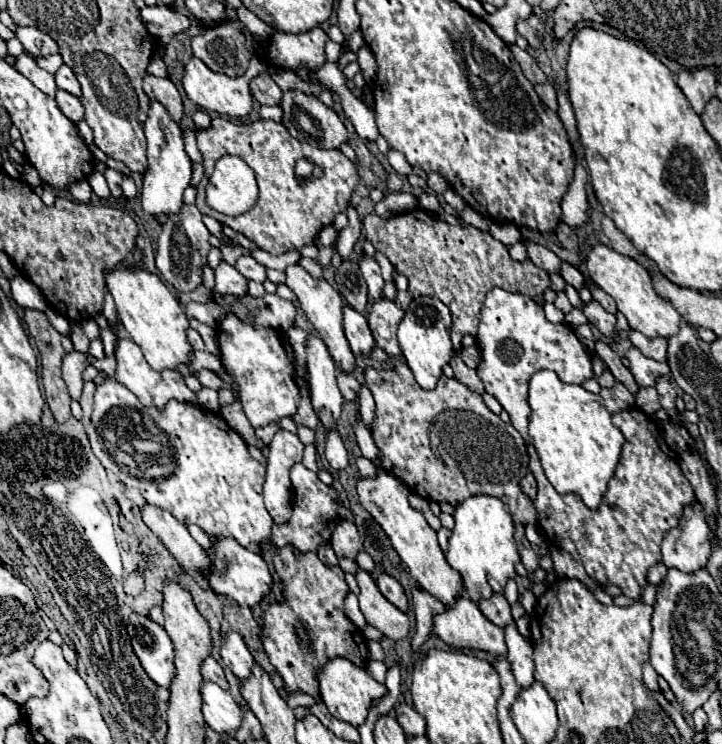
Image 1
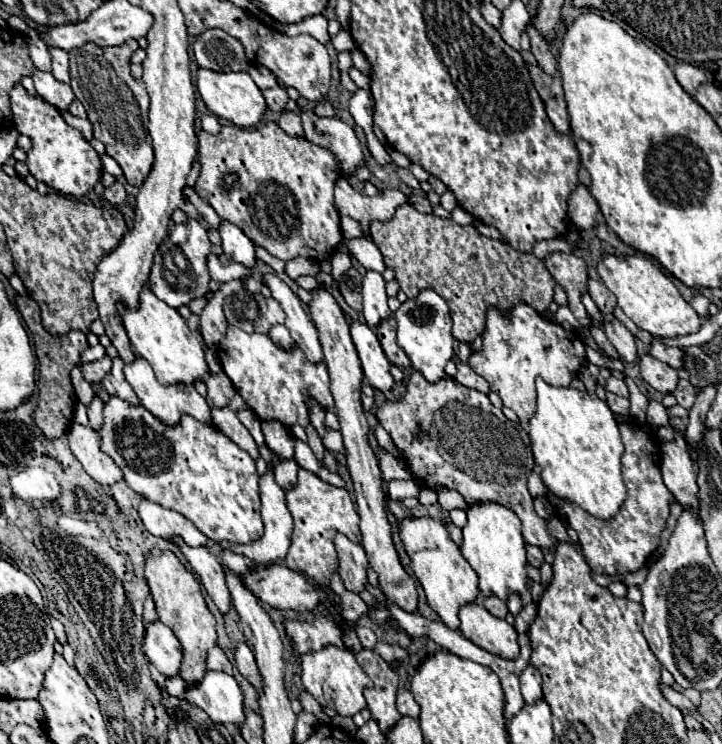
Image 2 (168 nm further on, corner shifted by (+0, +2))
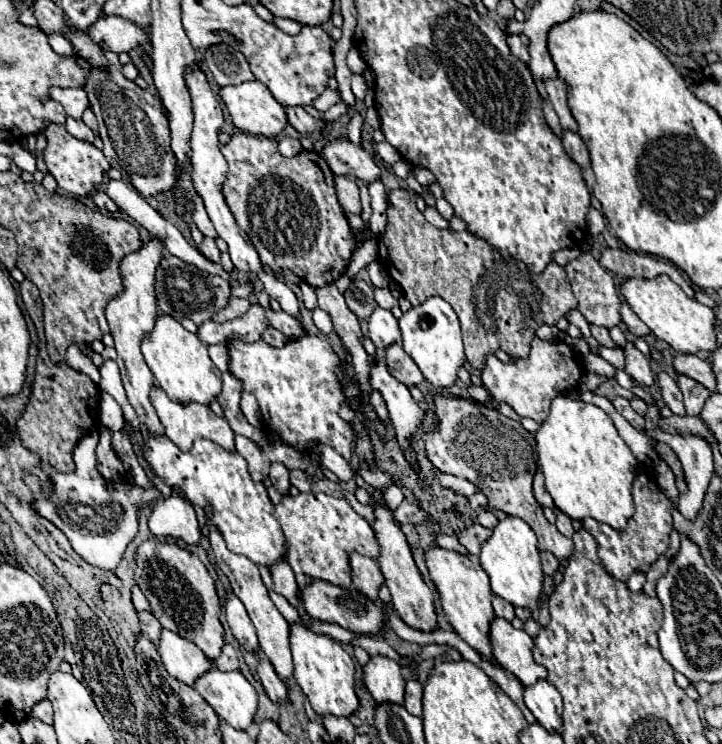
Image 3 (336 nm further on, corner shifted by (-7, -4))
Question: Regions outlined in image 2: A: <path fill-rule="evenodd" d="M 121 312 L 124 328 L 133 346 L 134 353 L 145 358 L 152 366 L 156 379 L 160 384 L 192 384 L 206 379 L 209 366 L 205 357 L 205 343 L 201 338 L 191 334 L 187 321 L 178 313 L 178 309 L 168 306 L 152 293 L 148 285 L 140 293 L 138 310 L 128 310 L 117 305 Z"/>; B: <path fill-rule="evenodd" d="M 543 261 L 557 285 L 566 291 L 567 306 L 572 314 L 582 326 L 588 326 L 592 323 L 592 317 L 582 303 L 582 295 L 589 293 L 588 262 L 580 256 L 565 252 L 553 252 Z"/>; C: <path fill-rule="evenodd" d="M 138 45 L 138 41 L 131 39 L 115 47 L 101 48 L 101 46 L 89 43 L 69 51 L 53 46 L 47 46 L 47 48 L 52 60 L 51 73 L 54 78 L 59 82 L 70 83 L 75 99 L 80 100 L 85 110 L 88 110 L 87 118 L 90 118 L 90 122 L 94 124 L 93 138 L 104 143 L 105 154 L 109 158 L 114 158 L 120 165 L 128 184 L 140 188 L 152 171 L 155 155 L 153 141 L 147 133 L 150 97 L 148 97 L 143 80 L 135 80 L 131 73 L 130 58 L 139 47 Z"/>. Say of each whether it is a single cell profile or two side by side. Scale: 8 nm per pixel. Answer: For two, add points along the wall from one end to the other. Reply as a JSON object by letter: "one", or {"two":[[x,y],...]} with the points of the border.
{"A":"one","B":"one","C":{"two":[[69,51],[68,67],[69,82]]}}

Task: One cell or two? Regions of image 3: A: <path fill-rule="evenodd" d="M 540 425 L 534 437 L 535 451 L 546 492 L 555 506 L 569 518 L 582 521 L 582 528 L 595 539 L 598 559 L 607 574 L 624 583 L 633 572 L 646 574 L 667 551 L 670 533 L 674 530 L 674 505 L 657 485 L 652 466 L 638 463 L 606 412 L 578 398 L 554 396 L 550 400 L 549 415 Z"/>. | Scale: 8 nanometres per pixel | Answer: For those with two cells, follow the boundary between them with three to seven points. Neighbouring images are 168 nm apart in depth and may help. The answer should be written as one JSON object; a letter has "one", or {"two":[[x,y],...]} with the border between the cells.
{"A":{"two":[[638,463],[630,485],[634,511],[626,527],[617,530],[589,516],[581,520]]}}

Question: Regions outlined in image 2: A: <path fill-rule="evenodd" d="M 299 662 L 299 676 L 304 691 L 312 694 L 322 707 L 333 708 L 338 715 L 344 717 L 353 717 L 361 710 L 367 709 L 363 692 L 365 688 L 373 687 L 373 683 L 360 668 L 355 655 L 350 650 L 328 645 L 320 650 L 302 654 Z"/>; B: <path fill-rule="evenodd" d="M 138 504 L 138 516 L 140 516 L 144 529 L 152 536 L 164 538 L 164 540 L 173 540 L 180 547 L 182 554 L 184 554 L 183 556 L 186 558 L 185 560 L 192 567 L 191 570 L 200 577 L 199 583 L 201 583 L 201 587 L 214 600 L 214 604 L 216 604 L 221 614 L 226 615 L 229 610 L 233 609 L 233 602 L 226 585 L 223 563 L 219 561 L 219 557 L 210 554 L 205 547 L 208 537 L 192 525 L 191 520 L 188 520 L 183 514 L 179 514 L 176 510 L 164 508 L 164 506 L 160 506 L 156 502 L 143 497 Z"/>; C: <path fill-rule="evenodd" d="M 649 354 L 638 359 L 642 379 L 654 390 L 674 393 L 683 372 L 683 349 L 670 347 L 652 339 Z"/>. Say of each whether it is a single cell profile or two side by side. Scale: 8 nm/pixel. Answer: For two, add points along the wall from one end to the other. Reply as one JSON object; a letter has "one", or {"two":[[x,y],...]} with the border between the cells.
{"A":"one","B":{"two":[[172,539],[177,536],[188,545],[204,546]]},"C":{"two":[[648,355],[664,361],[680,373]]}}

